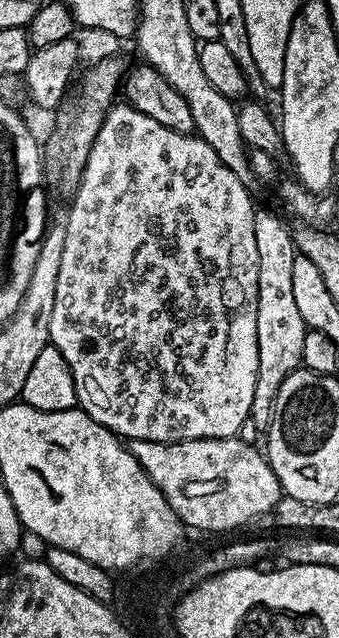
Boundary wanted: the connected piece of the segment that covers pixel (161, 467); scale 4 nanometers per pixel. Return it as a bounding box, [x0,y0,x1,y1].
[128,436,283,530]

